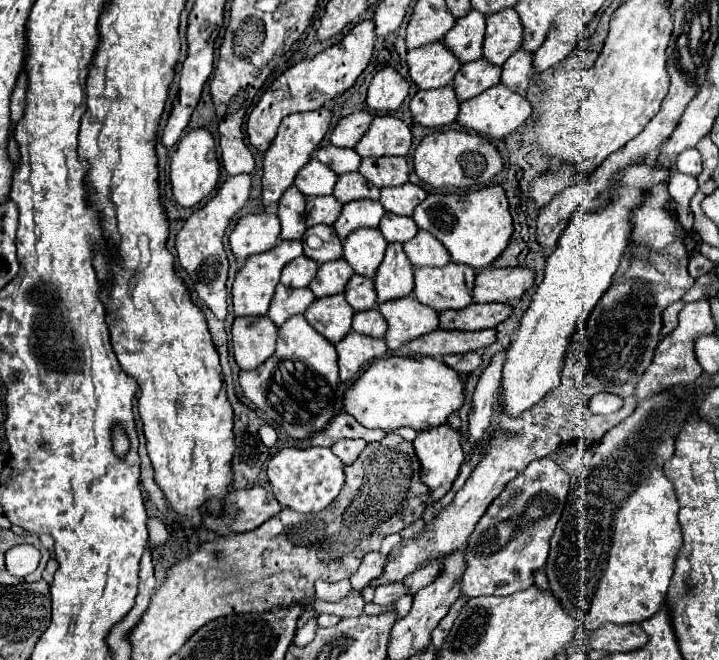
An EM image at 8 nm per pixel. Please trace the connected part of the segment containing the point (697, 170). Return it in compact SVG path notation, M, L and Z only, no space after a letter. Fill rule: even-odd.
M697 149L693 151L685 151L681 153L681 157L677 159L677 167L675 167L679 173L687 173L687 175L693 175L693 177L699 177L701 175L701 169L703 169L703 161L701 161L701 155Z

